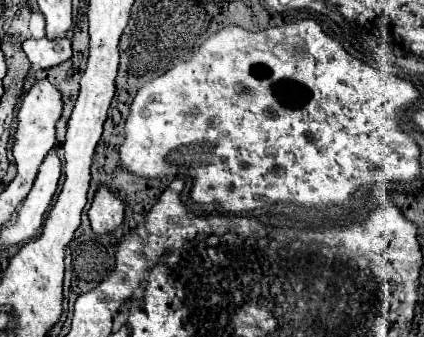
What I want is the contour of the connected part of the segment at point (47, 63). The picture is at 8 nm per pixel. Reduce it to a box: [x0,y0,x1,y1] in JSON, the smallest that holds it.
[22,39,72,69]

